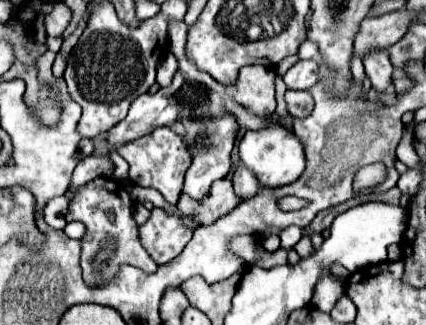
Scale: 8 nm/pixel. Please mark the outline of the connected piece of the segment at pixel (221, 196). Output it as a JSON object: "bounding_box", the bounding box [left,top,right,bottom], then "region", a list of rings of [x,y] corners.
{"bounding_box":[177,179,241,225],"region":[[[219,179],[211,185],[209,197],[203,201],[191,201],[187,195],[181,195],[177,207],[181,215],[193,217],[197,225],[209,225],[217,221],[221,215],[229,213],[233,205],[239,205],[241,197],[233,193],[233,183],[229,179]]]}

